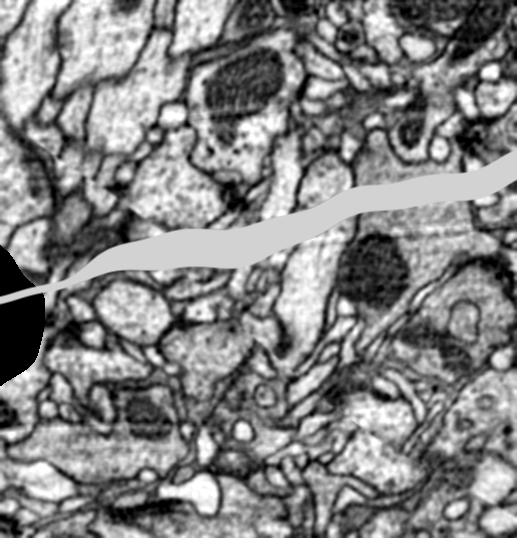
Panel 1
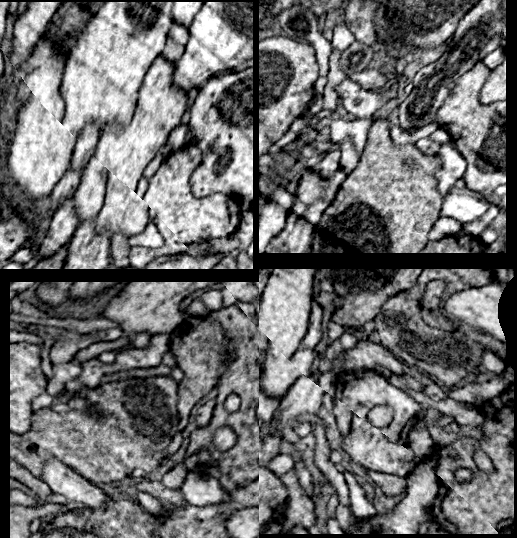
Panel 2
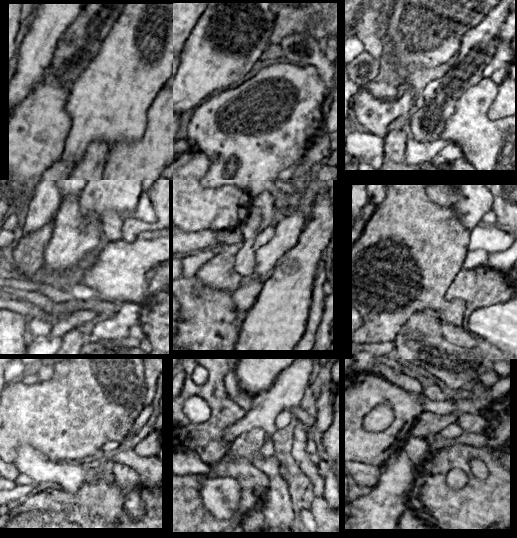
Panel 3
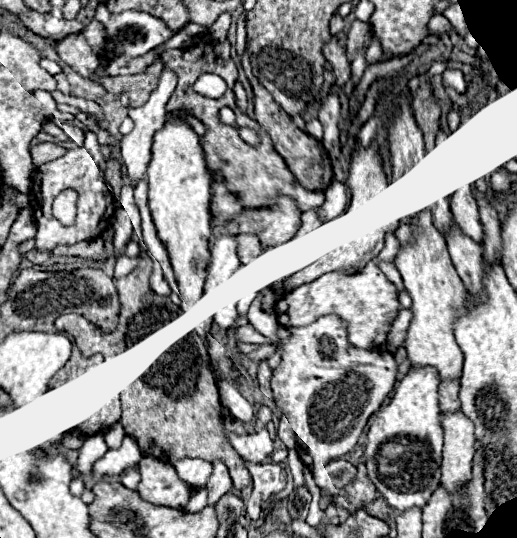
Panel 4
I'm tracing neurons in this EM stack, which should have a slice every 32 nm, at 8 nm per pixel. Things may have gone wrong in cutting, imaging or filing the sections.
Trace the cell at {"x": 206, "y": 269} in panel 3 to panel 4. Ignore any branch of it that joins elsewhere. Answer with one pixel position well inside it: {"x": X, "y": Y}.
{"x": 272, "y": 225}

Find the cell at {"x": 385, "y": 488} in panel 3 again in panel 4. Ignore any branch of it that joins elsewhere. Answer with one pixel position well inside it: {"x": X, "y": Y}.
{"x": 9, "y": 103}

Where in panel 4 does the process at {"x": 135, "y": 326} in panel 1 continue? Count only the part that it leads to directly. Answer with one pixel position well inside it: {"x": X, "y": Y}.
{"x": 367, "y": 181}

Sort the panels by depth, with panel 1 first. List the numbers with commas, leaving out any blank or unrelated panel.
1, 2, 3, 4

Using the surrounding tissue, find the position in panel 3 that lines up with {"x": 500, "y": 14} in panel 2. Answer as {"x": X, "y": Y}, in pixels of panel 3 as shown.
{"x": 506, "y": 30}

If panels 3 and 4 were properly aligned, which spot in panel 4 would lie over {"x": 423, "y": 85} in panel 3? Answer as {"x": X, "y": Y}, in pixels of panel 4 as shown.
{"x": 248, "y": 535}

